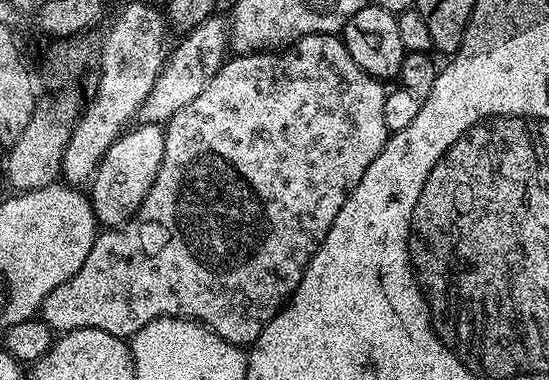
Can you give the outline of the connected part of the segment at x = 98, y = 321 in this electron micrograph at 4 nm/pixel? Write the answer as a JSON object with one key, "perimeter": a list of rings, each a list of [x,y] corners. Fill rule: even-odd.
{"perimeter":[[[310,34],[295,39],[289,48],[272,48],[228,57],[213,80],[205,84],[201,96],[185,104],[181,112],[165,123],[165,156],[161,160],[157,180],[153,180],[153,188],[149,188],[149,196],[145,196],[139,211],[122,226],[104,229],[96,237],[79,271],[69,276],[65,284],[57,284],[57,288],[45,296],[41,307],[43,321],[48,322],[55,332],[97,328],[127,340],[145,328],[145,324],[158,318],[190,318],[210,326],[211,331],[235,346],[250,347],[261,336],[269,320],[273,320],[273,316],[277,316],[277,312],[287,305],[287,299],[297,284],[301,284],[311,257],[317,248],[321,248],[329,228],[333,228],[337,212],[341,212],[345,200],[353,188],[357,188],[361,176],[365,176],[365,168],[377,160],[381,148],[387,143],[389,131],[385,124],[384,109],[388,91],[383,86],[380,79],[365,72],[365,68],[361,68],[357,60],[349,56],[339,34]]]}

